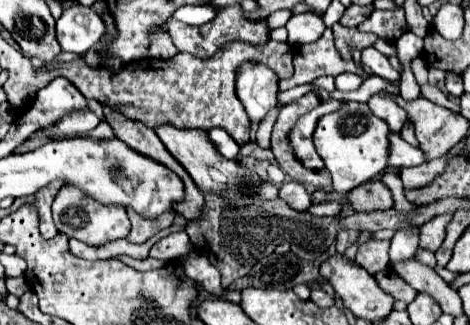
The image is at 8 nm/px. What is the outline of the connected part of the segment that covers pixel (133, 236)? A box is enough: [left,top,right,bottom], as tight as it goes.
[127,207,177,243]

